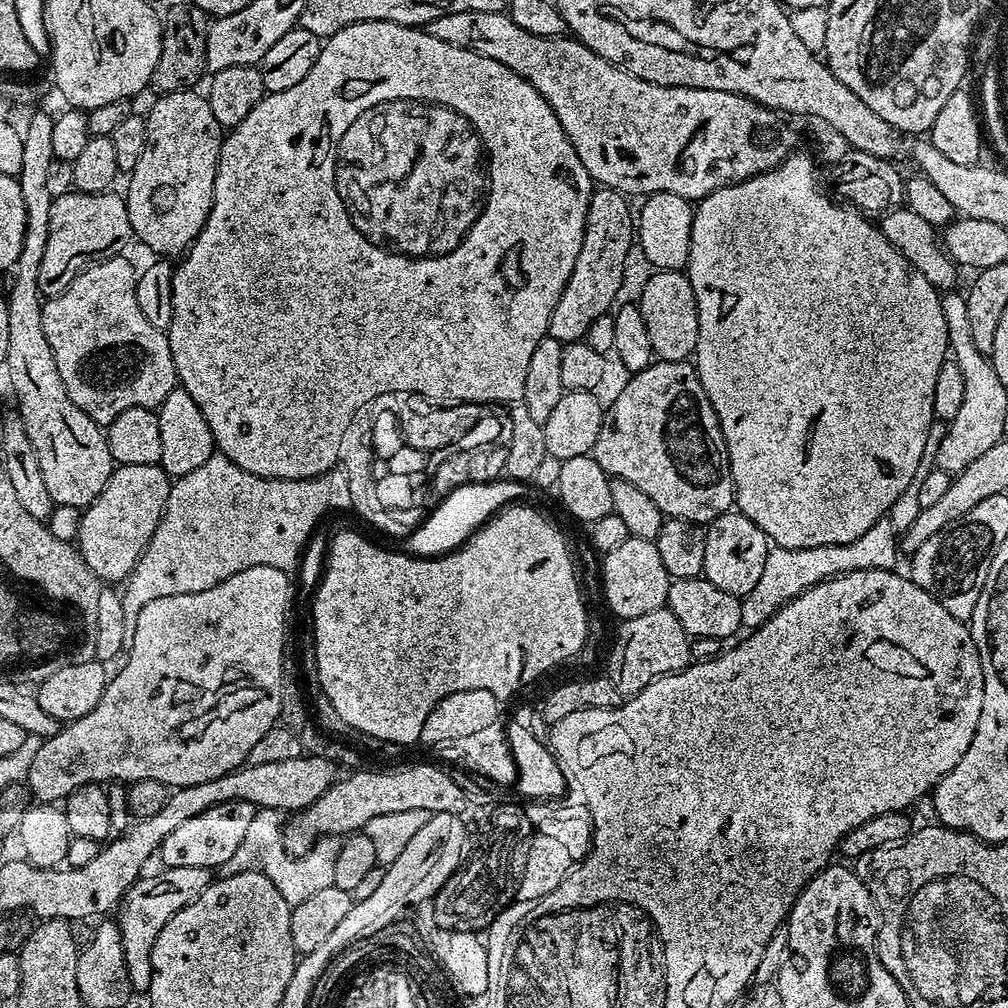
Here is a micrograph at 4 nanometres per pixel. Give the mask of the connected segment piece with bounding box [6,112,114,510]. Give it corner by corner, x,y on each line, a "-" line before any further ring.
36,112
28,120
28,125
23,125
24,141
22,142
22,170
18,177
20,181
20,189
22,190
22,198
26,202
26,230
24,231
24,241
22,242
22,250
20,257
16,259
14,265
14,273
16,277
12,280
12,288
8,292
8,313
10,314
10,346
8,347
8,358
6,367
8,367
8,376
12,379
12,388
16,391
16,400
18,411
20,413
20,423
24,425
26,434
30,438
30,446
34,446
34,454
38,458
38,466
42,466
42,479
46,482
46,490
50,490
50,498
53,505
64,505
71,510
83,510
88,505
95,502
98,494
102,494
102,490
106,486
106,482
111,478
114,471
114,461
110,454
110,446
108,445
108,438
105,429
99,424
95,424
82,410
78,410
78,406
74,406
74,402
70,398
70,394
66,394
66,386
62,382
62,374
58,374
58,366
54,362
54,354
50,350
50,342
46,342
46,330
42,330
42,310
44,305
42,303
42,293
40,290
40,279
38,278
38,270
42,266
42,254
46,254
46,238
48,237
48,223
50,222
50,206
54,199
54,192
48,189
48,175
52,172
52,164
56,160
54,154
54,120
53,117
48,117
44,112

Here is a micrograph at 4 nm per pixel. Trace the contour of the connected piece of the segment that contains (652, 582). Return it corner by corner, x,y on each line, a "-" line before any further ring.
629,536
622,546
603,553
604,600
610,611
620,620
638,618
638,614
650,614
668,603
670,577
655,543
637,536

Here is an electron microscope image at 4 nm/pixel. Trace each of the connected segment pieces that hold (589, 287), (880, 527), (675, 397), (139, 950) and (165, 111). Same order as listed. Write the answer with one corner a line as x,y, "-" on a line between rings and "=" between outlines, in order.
600,186
592,193
582,250
578,250
578,262
574,262
574,274
570,274
570,282
566,282
566,290
562,290
562,298
558,298
558,306
554,306
554,314
548,323
548,335
563,345
583,340
590,330
590,322
599,316
609,315
610,309
617,303
616,295
624,280
624,263
628,260
628,251
634,248
634,212
628,209
627,202
625,193
614,192
611,188
=
888,518
874,522
862,538
854,538
854,542
831,544
830,546
814,546
813,548
778,548
769,547
766,567
762,570
762,578
750,594
740,601
742,606
742,625
751,630
762,625
798,594
802,594
810,586
828,580
831,576
841,576
854,570
892,570
897,567
896,559
902,553
898,543
898,533
=
657,359
646,370
631,373
626,382
626,390
622,390
622,395
618,397
618,402
614,402
611,408
607,409
604,417
604,425
598,434
598,442
594,442
590,455
598,462
602,470
609,477
617,480
625,480
634,486
638,486
638,490
642,490
642,494
646,494
646,498
650,498
657,504
665,517
673,520
682,520
692,526
697,526
696,524
701,524
701,526
711,524
714,518
718,518
724,512
729,511
736,499
736,487
734,486
734,478
732,477
732,463
728,457
726,438
722,434
722,426
718,422
718,414
714,410
714,406
710,406
710,398
706,398
706,390
698,378
695,363
688,360
=
198,866
164,868
157,876
147,876
130,885
124,893
124,899
118,905
118,923
124,947
124,962
128,967
128,981
136,990
146,990
150,986
152,951
162,926
166,926
166,922
170,922
170,918
178,914
178,910
198,899
214,879
209,869
=
185,90
157,95
155,99
152,109
146,112
148,145
142,150
142,158
138,158
138,166
134,166
127,177
126,203
133,237
137,241
140,239
150,251
157,252
157,257
173,258
188,251
208,221
225,133
218,118
214,118
214,110
210,110
207,95
200,93
199,96
196,90

